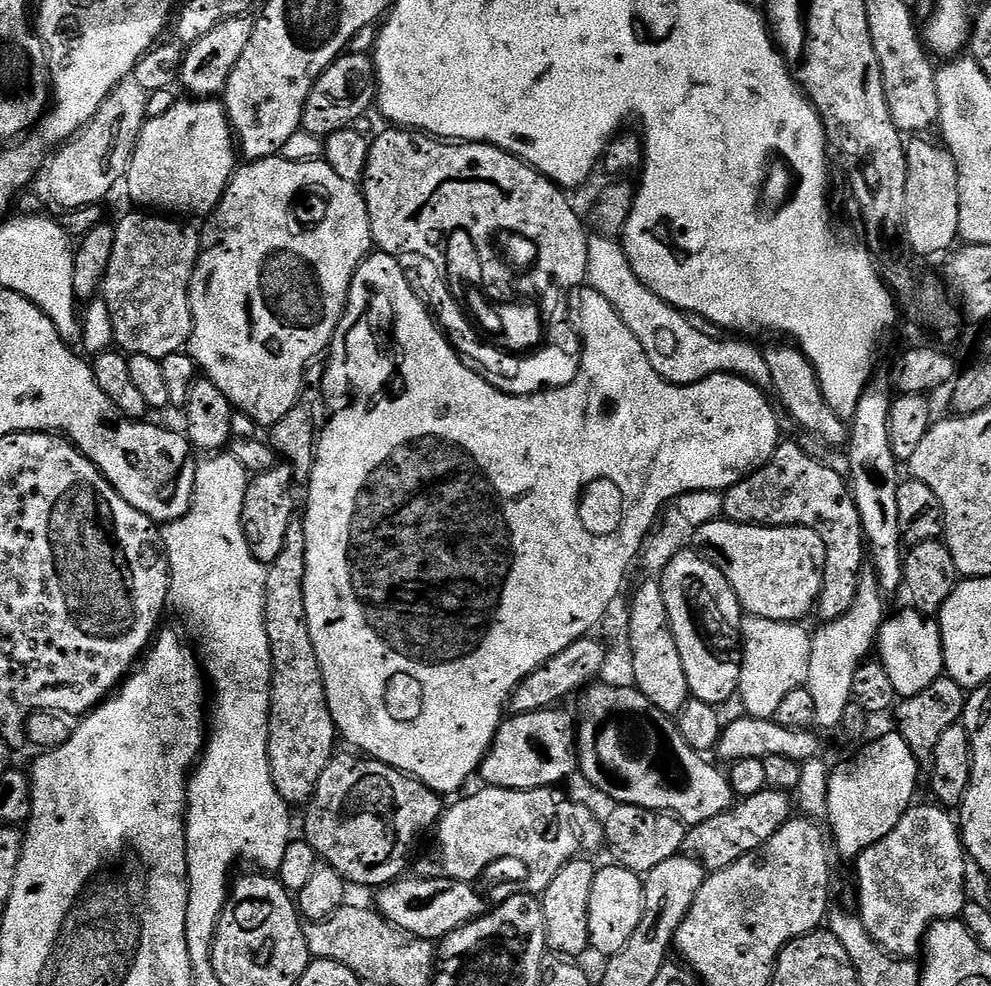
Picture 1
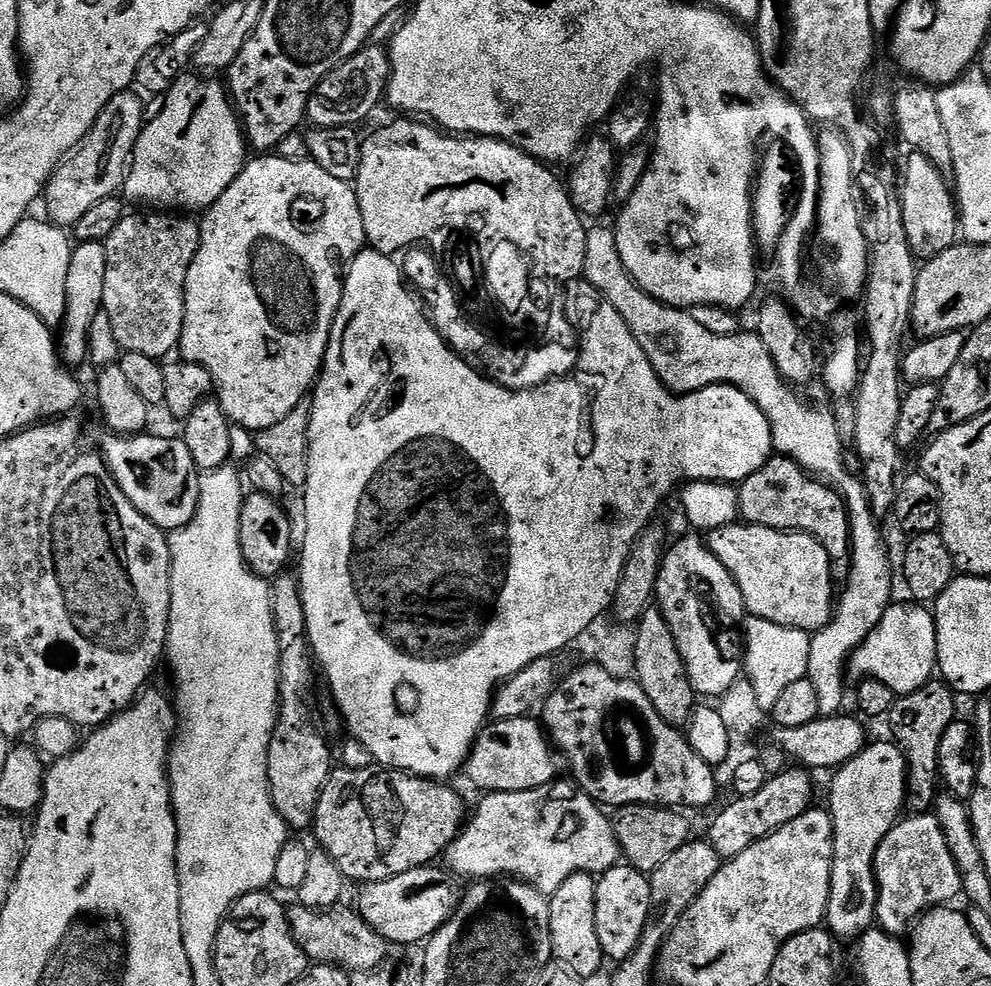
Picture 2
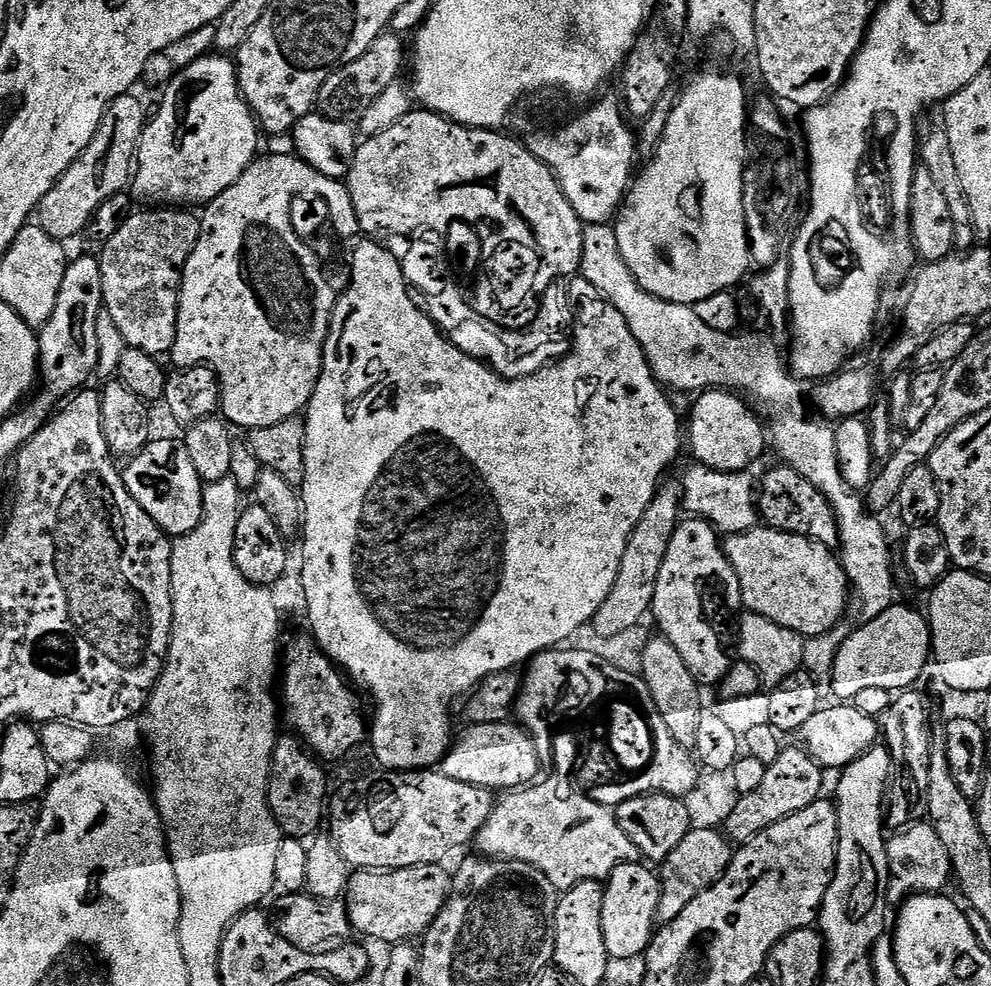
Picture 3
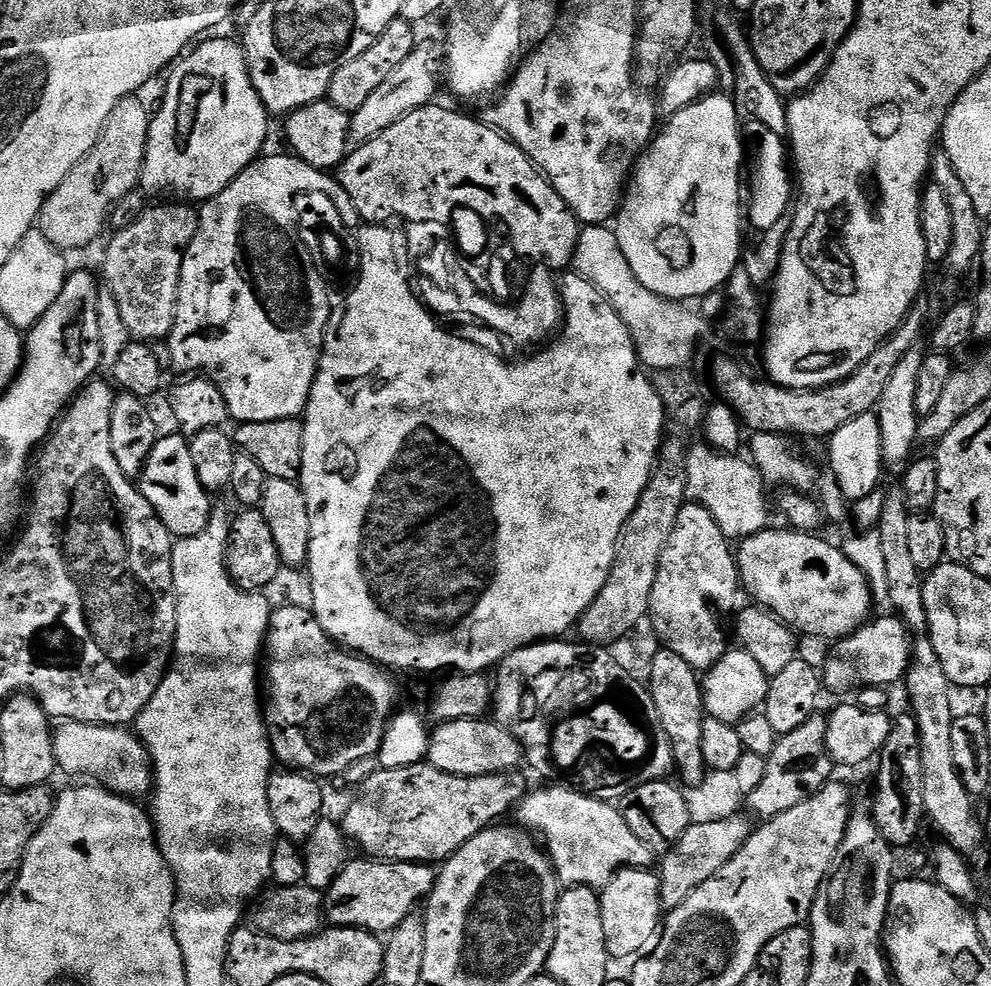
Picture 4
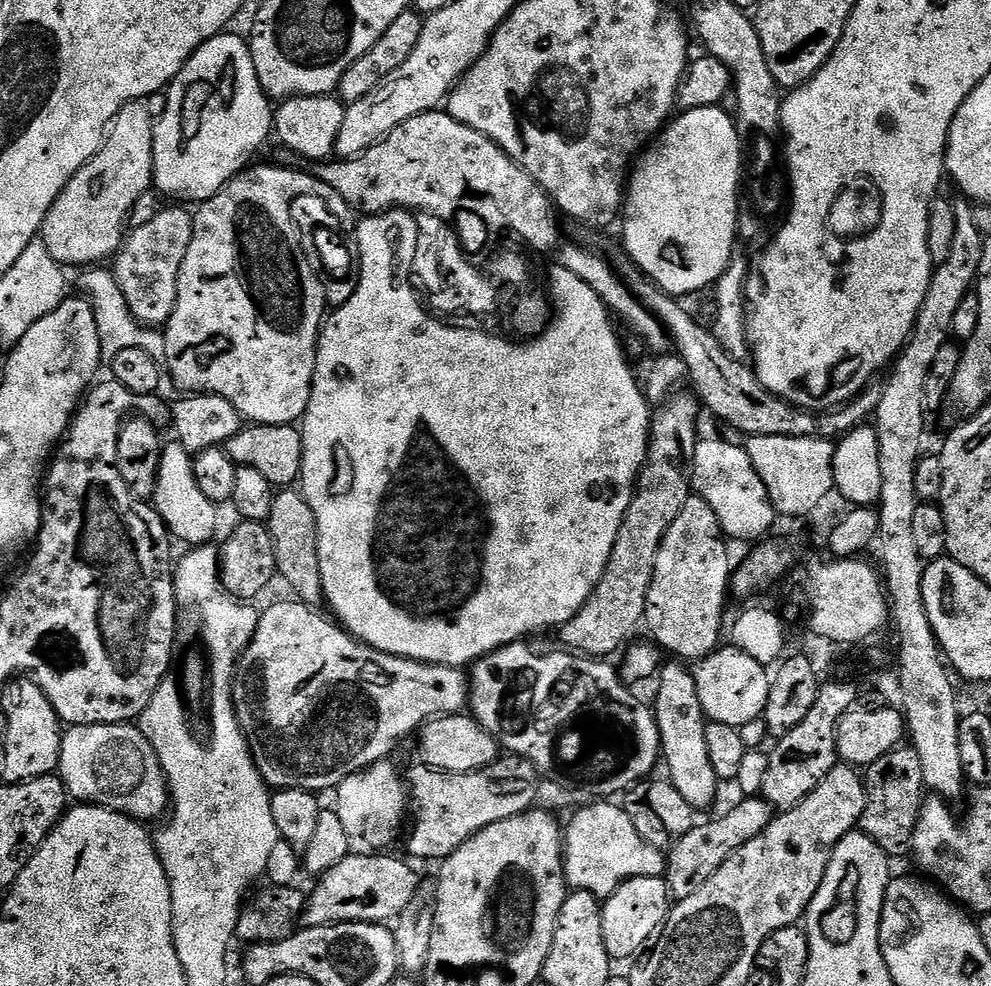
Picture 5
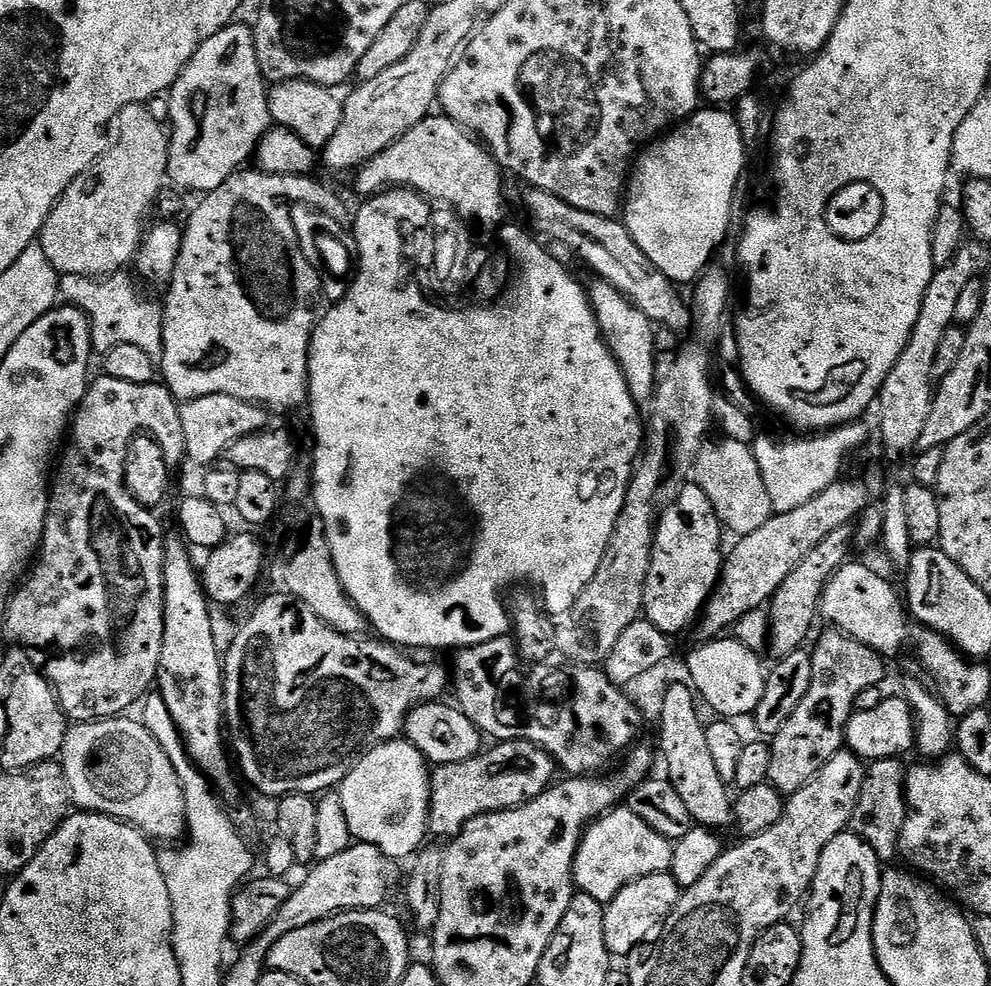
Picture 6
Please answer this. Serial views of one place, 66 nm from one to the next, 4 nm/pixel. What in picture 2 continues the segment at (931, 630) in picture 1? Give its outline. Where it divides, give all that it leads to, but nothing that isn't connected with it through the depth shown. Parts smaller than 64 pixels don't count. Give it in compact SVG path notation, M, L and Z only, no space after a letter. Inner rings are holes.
M916 602L889 605L878 626L852 652L846 669L854 682L876 680L898 695L913 693L928 684L937 671L937 628L935 615L925 605Z

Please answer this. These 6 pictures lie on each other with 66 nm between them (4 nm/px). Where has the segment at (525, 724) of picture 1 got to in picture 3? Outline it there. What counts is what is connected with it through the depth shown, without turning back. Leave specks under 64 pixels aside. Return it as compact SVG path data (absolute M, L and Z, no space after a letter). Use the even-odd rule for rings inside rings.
M519 723L468 724L465 729L461 736L459 733L455 737L452 747L438 765L439 772L446 774L446 778L489 790L519 790L539 777L536 776L540 772L537 741Z

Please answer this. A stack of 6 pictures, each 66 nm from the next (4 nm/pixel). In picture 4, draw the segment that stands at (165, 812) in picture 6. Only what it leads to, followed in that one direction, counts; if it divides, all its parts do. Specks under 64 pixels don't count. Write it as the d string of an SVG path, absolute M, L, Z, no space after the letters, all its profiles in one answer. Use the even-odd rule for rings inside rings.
M64 722L53 731L54 754L57 769L68 776L85 776L85 781L95 782L99 787L125 798L147 797L154 788L154 765L139 735L125 730L120 726L97 726L95 724L74 724Z

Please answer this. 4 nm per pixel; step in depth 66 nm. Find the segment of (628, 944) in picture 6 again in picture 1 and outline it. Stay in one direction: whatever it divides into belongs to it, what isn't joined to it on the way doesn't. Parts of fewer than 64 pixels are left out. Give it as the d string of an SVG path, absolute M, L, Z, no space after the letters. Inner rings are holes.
M619 866L601 867L590 890L590 938L591 951L601 952L604 958L618 956L638 930L644 913L644 882L641 873L631 872Z

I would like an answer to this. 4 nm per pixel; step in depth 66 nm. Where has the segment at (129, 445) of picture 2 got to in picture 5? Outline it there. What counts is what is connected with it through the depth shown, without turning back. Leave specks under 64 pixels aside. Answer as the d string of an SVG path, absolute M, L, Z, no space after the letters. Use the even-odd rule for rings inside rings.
M179 442L171 443L165 443L160 454L160 473L154 497L156 513L164 519L164 525L177 541L185 540L188 546L209 543L216 532L217 505L212 504L202 490L198 490L192 469L193 457Z

